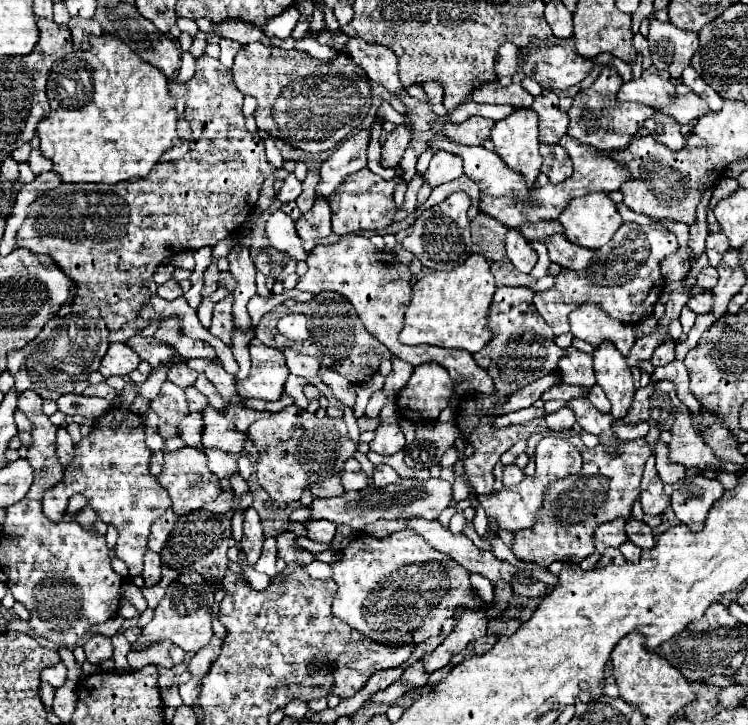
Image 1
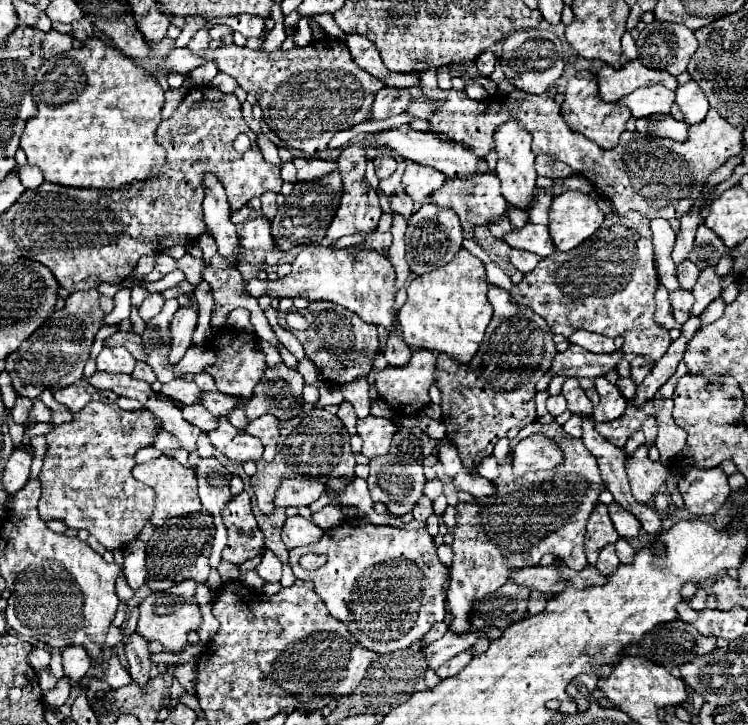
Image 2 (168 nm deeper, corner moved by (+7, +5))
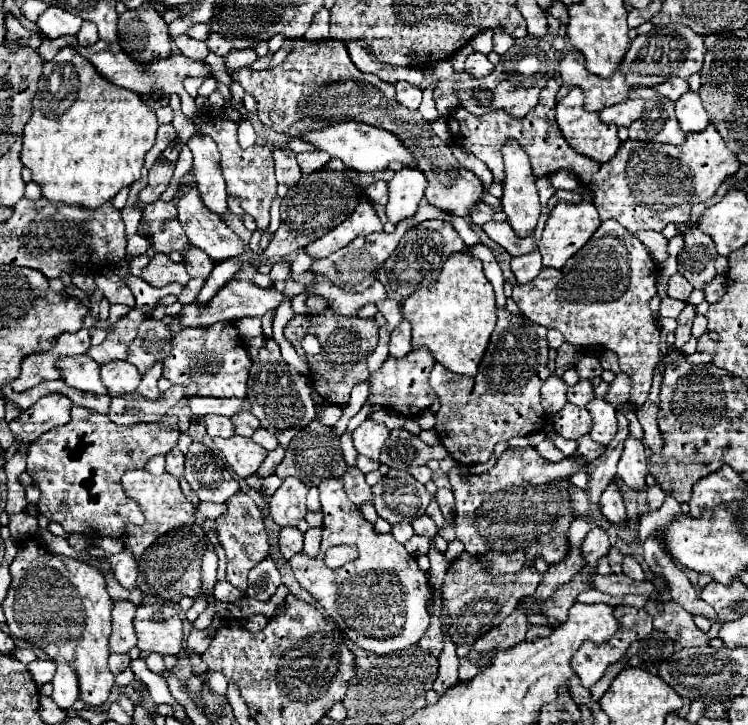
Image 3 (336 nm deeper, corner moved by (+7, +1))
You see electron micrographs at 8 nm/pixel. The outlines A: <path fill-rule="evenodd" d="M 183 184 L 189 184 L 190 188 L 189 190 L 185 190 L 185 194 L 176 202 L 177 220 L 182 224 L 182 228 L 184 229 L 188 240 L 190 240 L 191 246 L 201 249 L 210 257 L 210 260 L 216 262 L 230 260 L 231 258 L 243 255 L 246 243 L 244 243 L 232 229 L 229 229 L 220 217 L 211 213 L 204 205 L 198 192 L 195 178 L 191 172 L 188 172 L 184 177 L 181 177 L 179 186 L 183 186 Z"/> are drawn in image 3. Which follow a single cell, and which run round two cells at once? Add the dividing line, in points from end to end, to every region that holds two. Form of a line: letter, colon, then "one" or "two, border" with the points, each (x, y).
A: one

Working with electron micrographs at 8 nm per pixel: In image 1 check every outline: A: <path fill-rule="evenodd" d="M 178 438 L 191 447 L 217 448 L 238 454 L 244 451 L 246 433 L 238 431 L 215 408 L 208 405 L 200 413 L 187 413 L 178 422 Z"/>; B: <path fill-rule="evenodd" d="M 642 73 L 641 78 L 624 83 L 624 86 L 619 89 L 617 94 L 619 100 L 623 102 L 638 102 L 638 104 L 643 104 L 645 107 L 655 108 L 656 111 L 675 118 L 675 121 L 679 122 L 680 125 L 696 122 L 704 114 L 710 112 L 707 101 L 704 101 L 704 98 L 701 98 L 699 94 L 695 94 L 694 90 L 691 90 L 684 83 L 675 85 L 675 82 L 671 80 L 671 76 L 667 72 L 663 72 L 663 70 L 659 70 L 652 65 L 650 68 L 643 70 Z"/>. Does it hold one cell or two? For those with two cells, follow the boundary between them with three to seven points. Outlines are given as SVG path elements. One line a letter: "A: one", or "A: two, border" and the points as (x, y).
A: two, border (200, 413), (199, 418), (202, 422), (201, 446)
B: two, border (676, 85), (675, 98), (668, 104), (660, 104), (655, 108)

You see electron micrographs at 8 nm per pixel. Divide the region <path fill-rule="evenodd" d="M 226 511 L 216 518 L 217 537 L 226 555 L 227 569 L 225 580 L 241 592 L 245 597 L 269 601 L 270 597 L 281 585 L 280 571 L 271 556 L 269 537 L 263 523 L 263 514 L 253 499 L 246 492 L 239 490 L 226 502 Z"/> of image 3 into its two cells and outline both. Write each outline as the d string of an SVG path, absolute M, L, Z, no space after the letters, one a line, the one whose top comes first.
M239 490L226 502L226 511L216 518L217 537L226 555L227 569L225 580L241 592L246 592L249 572L269 556L271 547L263 523L263 514L246 492Z
M268 556L249 572L244 594L258 601L269 601L280 585L280 571L274 559Z

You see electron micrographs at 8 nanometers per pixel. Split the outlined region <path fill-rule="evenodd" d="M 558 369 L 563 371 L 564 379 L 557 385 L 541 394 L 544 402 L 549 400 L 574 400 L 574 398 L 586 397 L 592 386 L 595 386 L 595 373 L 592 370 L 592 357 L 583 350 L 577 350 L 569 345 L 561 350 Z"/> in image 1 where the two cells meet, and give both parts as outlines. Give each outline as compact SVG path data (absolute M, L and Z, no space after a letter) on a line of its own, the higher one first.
M569 345L561 350L558 369L565 375L561 381L570 385L577 385L591 389L595 386L595 373L592 370L592 357L583 350L577 350Z
M559 381L557 385L553 385L549 390L541 394L540 399L544 402L549 400L574 400L574 398L586 397L589 390L586 387L570 385Z

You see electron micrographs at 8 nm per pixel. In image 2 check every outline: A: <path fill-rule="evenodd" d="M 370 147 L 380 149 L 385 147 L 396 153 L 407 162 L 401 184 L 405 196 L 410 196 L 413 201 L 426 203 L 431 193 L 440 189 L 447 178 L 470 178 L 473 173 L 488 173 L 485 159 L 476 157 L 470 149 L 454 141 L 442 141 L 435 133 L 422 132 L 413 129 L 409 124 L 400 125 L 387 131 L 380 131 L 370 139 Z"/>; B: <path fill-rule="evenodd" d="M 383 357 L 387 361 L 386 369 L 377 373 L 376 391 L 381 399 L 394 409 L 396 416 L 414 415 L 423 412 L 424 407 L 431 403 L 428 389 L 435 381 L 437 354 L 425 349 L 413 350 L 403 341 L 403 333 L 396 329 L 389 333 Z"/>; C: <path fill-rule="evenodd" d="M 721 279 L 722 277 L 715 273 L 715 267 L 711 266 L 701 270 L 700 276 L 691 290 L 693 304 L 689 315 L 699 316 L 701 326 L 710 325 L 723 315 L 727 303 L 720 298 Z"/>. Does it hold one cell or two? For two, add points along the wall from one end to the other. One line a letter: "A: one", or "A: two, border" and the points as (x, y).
A: two, border (407, 162), (412, 161), (432, 166), (447, 177)
B: two, border (413, 350), (405, 364), (399, 366), (388, 365)
C: two, border (719, 298), (716, 297), (698, 315)

